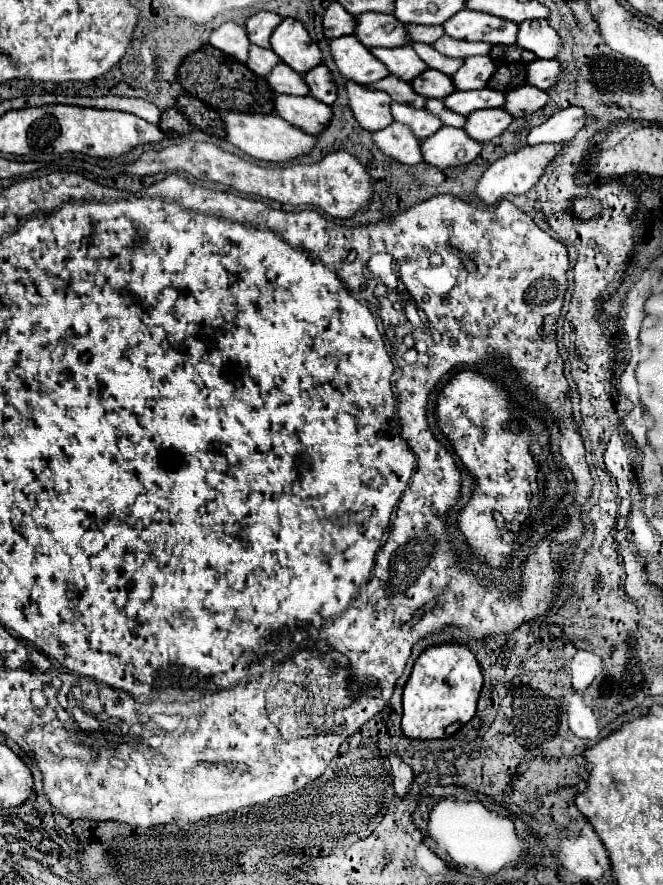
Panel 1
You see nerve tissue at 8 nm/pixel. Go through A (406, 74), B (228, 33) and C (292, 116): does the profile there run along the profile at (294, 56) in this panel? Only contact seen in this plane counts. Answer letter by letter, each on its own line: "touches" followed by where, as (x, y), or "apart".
A: apart
B: apart
C: apart

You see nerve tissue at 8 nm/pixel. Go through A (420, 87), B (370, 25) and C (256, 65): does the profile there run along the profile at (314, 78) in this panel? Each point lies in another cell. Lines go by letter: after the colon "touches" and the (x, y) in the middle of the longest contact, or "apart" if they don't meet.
A: apart
B: apart
C: apart

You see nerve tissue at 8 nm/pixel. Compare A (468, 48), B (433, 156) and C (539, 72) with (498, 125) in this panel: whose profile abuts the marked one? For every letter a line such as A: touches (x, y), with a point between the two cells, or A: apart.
A: apart
B: touches (470, 136)
C: apart

